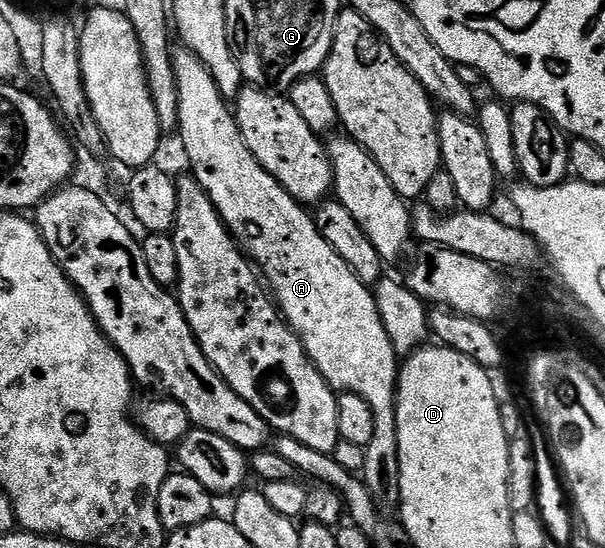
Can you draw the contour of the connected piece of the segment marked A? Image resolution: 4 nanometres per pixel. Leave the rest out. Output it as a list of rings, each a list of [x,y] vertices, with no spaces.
[[[177,50],[173,54],[173,69],[175,70],[175,78],[177,79],[177,89],[179,90],[179,126],[177,127],[177,132],[179,133],[179,137],[181,136],[182,146],[185,147],[185,156],[189,159],[190,169],[188,168],[188,171],[196,177],[198,183],[201,184],[202,190],[208,194],[215,206],[215,210],[219,213],[221,219],[225,221],[226,226],[233,233],[237,243],[241,245],[245,255],[259,269],[260,275],[263,277],[264,283],[273,297],[273,303],[281,309],[281,314],[285,317],[285,321],[288,322],[294,334],[303,342],[303,346],[307,350],[311,362],[319,370],[319,374],[323,374],[323,378],[334,392],[338,394],[350,392],[359,398],[363,398],[367,402],[367,406],[371,406],[371,414],[375,414],[375,435],[372,436],[369,447],[365,449],[363,479],[366,487],[370,490],[370,494],[373,495],[374,502],[378,506],[396,509],[401,502],[401,487],[399,486],[399,430],[397,429],[399,357],[397,351],[391,346],[391,338],[387,338],[387,330],[383,330],[383,318],[379,318],[376,295],[371,291],[370,285],[364,284],[349,269],[347,262],[343,262],[343,258],[339,258],[339,254],[335,254],[335,250],[327,242],[327,238],[323,238],[323,234],[319,234],[316,219],[310,213],[308,216],[305,213],[308,211],[291,194],[287,194],[287,190],[283,190],[281,183],[275,178],[271,178],[271,174],[267,174],[267,170],[263,170],[263,166],[255,158],[255,154],[251,154],[247,142],[243,142],[243,134],[237,125],[237,118],[230,101],[225,100],[223,94],[219,94],[219,86],[215,86],[215,78],[211,78],[211,72],[207,70],[207,66],[203,66],[203,62],[199,62],[199,58],[194,52]]]

